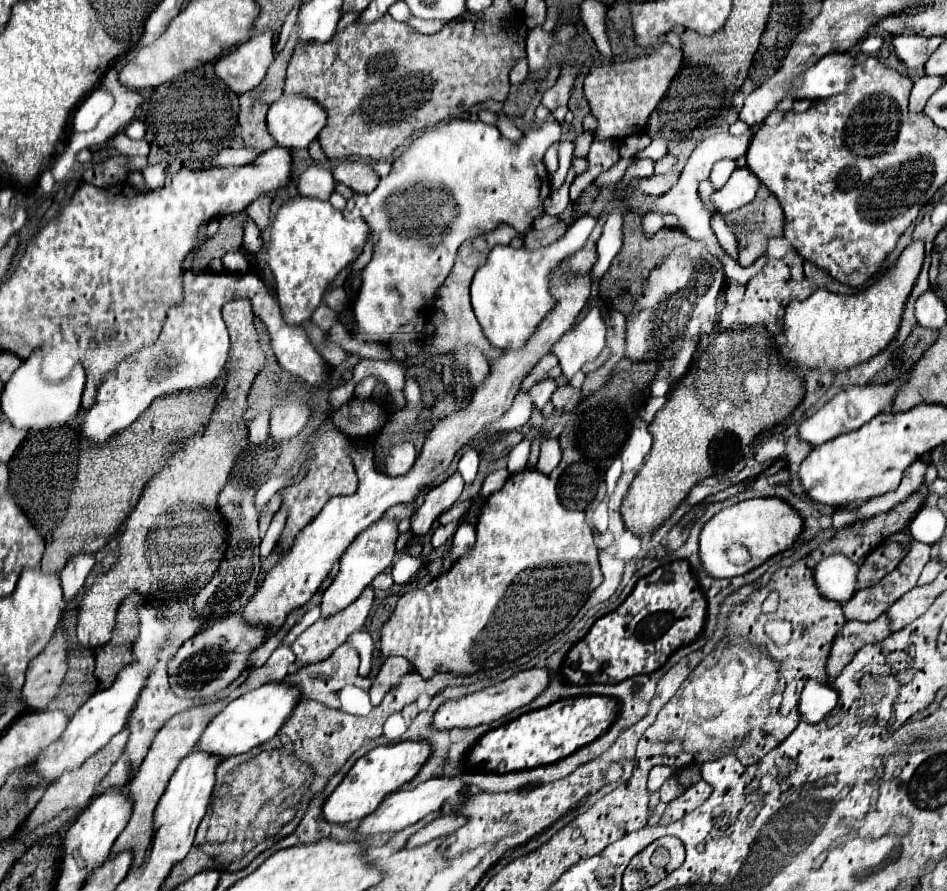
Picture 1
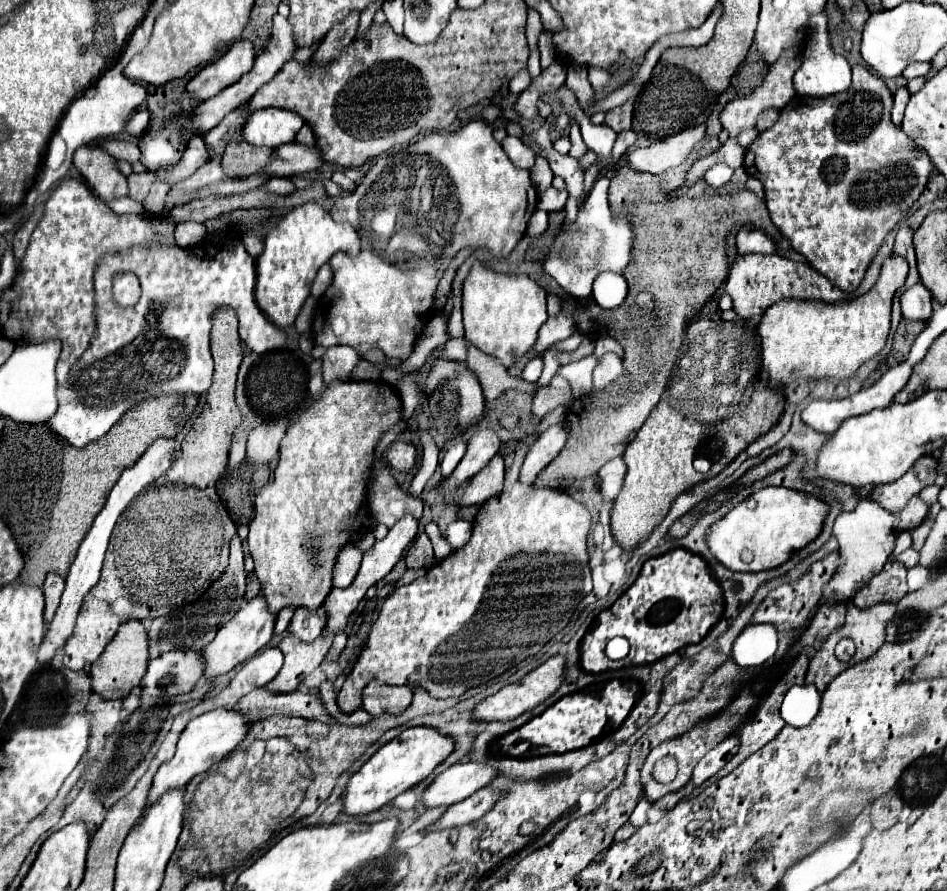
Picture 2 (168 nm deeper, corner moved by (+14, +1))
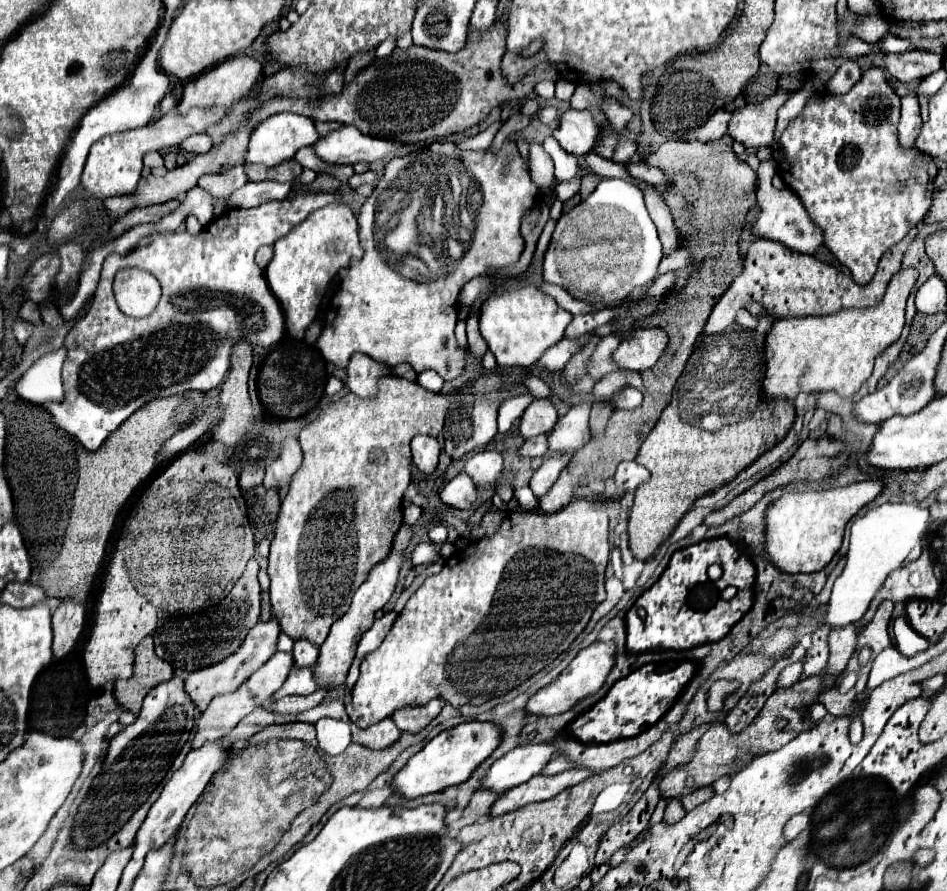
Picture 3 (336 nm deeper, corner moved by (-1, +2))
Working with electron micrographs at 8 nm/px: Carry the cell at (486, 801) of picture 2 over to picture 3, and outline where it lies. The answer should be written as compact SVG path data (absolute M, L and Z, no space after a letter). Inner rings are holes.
M576 767L576 769L568 769L560 775L554 775L554 777L546 777L546 775L536 775L532 777L530 781L506 791L494 805L492 805L492 817L496 815L504 815L512 809L518 809L518 807L524 807L528 803L534 803L534 801L546 801L546 799L552 799L556 797L556 793L562 793L564 789L580 783L580 781L586 781L588 777L592 777L594 771L592 769L584 769L584 767Z

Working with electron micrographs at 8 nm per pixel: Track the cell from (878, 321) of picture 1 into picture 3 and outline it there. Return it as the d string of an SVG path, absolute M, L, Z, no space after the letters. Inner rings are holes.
M900 269L884 299L870 309L850 309L826 317L782 317L774 319L766 335L766 375L762 389L766 397L794 399L798 393L836 391L852 397L872 375L874 359L892 345L904 327L904 307L918 279L916 269Z

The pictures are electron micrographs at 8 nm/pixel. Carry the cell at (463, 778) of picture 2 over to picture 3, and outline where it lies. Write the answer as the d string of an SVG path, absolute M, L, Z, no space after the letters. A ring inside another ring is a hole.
M552 741L520 745L488 769L482 781L482 789L506 793L508 789L522 785L530 777L538 775L554 759L556 753L560 753L560 747Z

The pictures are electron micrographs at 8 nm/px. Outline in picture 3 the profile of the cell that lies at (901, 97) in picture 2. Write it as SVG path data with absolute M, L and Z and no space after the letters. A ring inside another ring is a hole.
M912 95L902 97L902 117L900 117L900 125L898 125L900 147L904 147L904 149L914 147L914 141L920 133L920 127L922 127L922 119L920 119L918 99Z

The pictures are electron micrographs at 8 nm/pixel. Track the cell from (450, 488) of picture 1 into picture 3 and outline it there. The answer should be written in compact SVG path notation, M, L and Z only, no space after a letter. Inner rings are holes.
M392 551L388 555L386 561L382 561L380 565L376 565L376 569L372 569L372 573L368 575L366 583L360 585L360 589L356 591L354 599L352 599L352 605L348 609L348 613L344 617L340 617L332 629L330 629L330 635L326 637L326 641L322 643L320 647L320 657L314 665L314 679L316 679L316 687L318 689L326 689L326 691L332 691L332 689L338 689L340 685L344 685L346 681L346 675L348 675L348 669L356 657L356 647L362 639L362 635L372 627L374 623L374 613L378 609L384 607L384 603L390 599L390 595L394 593L394 587L396 587L396 581L398 581L398 573L400 573L400 567L402 567L402 553L396 553Z

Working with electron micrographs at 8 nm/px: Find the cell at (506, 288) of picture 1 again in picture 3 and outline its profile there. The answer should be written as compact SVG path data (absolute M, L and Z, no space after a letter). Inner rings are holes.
M522 287L518 291L506 291L502 295L492 295L480 313L480 333L488 343L488 349L494 353L500 367L532 367L548 347L556 345L572 321L572 313L562 309L550 295L542 293L538 287Z

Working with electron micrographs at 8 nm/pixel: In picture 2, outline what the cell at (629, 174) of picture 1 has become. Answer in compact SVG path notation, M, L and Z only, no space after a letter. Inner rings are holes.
M705 124L695 126L695 128L687 128L669 140L651 144L647 148L635 148L633 152L627 154L627 164L639 172L661 174L669 168L683 164L683 160L689 156L693 146L703 136L705 136Z

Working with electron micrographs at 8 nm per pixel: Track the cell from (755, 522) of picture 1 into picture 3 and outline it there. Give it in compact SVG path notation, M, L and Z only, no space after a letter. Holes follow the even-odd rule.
M862 481L828 491L792 491L782 495L766 513L766 555L784 573L822 571L838 553L846 523L884 491L884 481Z

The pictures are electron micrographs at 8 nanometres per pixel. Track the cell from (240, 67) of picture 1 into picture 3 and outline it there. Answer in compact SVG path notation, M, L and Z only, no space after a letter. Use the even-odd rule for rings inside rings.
M240 55L234 59L222 61L220 65L208 69L200 77L186 83L184 93L182 93L182 101L178 103L176 109L178 109L178 113L188 113L192 107L212 109L216 105L232 105L232 101L236 101L236 97L244 97L244 93L248 93L248 89L258 81L260 73L262 73L262 63L248 57L248 55Z

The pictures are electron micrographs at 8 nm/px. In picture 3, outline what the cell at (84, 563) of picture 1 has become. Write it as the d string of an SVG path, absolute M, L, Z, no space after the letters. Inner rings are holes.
M72 599L60 601L60 607L52 615L52 631L54 631L52 651L56 659L62 659L74 649L84 629L84 621L86 621L86 613L80 603Z

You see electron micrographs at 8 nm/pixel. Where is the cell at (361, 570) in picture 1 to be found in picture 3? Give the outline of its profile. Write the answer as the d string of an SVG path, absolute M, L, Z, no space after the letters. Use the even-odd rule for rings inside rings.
M300 639L294 643L292 649L292 659L294 659L294 667L314 667L316 659L318 659L318 647L308 643L306 639Z

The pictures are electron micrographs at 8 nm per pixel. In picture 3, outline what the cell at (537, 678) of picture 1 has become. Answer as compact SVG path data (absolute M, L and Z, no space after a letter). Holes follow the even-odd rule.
M598 641L598 643L592 643L590 647L582 649L574 659L572 663L562 671L562 675L550 683L548 687L540 689L526 705L526 711L528 713L534 713L534 715L560 715L560 713L566 713L570 711L578 701L594 695L600 691L600 687L604 685L606 677L610 675L612 667L614 667L614 659L616 659L616 645L612 641Z

